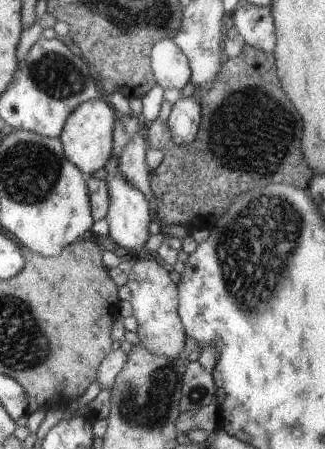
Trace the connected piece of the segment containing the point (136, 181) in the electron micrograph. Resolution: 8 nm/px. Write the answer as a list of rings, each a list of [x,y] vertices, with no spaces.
[[[143,127],[129,135],[129,141],[117,159],[117,170],[129,184],[132,184],[147,200],[152,202],[153,193],[149,186],[149,167],[145,162],[147,148]]]

